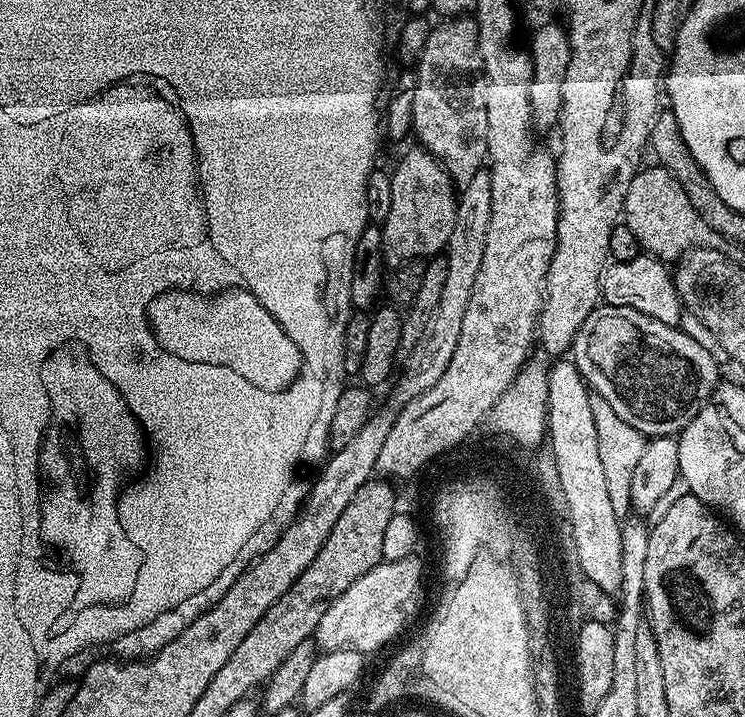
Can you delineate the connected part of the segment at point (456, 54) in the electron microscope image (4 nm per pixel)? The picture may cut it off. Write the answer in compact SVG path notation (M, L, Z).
M459 16L445 19L440 23L442 24L431 27L423 51L416 62L417 84L413 89L411 131L418 138L417 143L443 164L453 183L462 187L477 176L487 159L487 80L483 73L484 64L479 52L475 19L470 16Z

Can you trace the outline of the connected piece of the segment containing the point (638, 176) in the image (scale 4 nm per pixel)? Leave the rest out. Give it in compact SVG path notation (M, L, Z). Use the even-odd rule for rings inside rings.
M663 166L655 167L649 172L637 171L624 195L622 218L641 249L658 260L675 262L689 248L720 248L721 237L713 232L711 226L688 203L687 195L676 177Z

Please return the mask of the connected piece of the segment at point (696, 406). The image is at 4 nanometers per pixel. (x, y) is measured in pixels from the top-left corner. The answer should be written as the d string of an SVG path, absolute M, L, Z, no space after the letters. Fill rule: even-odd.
M600 304L593 308L579 327L570 354L591 391L604 397L618 418L634 426L646 438L673 436L682 432L720 382L719 361L694 338L690 338L681 327L650 319L632 307Z

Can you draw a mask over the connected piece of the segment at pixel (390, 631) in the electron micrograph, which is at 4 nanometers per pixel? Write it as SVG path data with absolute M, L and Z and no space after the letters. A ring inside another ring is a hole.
M411 555L400 561L384 560L368 573L362 574L352 586L330 604L326 614L322 615L314 635L316 644L324 652L336 652L340 648L355 648L361 654L369 654L368 652L376 652L379 648L386 647L411 622L412 615L420 604L420 579L423 578L424 572L416 559L415 555Z

